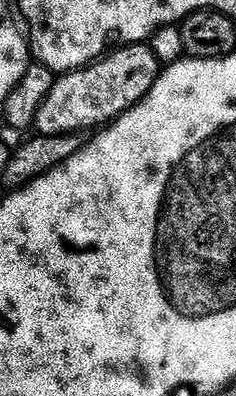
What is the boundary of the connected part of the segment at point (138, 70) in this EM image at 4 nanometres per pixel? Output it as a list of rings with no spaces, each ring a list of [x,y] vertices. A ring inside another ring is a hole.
[[[124,45],[79,71],[61,74],[38,109],[35,130],[41,135],[74,135],[103,128],[135,103],[141,103],[161,70],[162,65],[154,57],[151,46]]]

